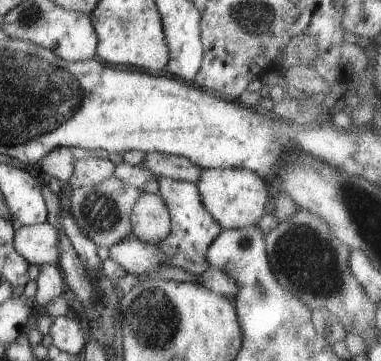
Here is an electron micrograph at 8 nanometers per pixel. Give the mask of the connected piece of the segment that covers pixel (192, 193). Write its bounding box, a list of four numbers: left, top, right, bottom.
[156,177,222,276]

